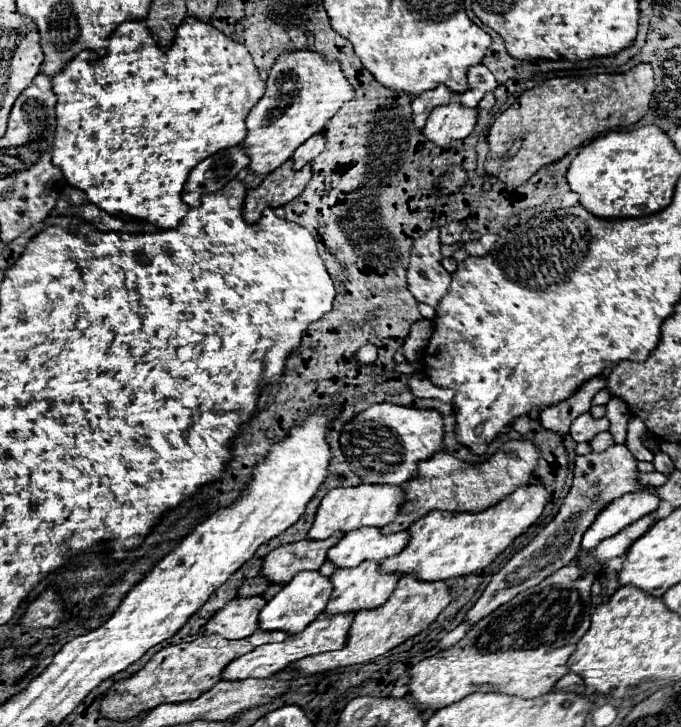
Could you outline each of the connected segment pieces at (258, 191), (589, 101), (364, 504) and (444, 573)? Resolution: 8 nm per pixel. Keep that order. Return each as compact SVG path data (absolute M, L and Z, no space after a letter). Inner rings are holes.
M292 159L286 161L276 171L266 175L256 189L248 191L242 211L244 221L256 223L262 217L264 209L284 207L288 201L296 199L304 191L310 177L312 177L310 165L306 165L300 171L292 171Z
M638 65L626 73L596 75L594 79L588 79L588 81L584 81L580 77L554 77L554 79L544 81L540 87L534 87L534 89L522 93L518 97L518 101L492 123L492 127L488 131L490 151L488 151L488 157L484 163L486 175L496 177L512 187L522 185L536 171L540 171L542 167L546 167L550 163L560 161L564 155L568 155L572 149L584 145L586 141L596 139L612 129L630 127L634 123L638 123L648 111L652 89L654 89L654 73L652 73L650 65ZM514 139L522 139L522 147L518 149L518 153L514 157L506 157Z
M358 485L358 487L338 487L324 495L312 529L308 531L308 539L322 541L332 537L334 533L350 533L360 527L384 527L392 523L400 511L400 501L404 501L404 493L396 485Z
M524 485L482 513L432 511L408 529L408 545L402 549L402 553L384 559L380 563L380 571L394 575L416 575L420 581L446 581L480 571L488 567L542 515L548 497L550 495L542 485Z

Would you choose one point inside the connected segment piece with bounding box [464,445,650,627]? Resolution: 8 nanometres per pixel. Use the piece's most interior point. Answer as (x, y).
(599, 478)

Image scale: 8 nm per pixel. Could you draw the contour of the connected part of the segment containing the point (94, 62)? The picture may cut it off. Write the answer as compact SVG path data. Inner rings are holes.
M186 17L184 23L176 31L174 45L170 45L168 49L160 49L154 43L152 35L148 33L144 21L126 21L110 37L108 55L102 57L96 51L82 51L76 59L72 59L66 65L66 69L62 69L62 73L52 77L52 91L58 97L58 103L56 103L56 119L58 121L56 121L56 139L54 139L52 163L62 169L66 181L72 187L84 191L88 201L92 201L94 205L98 205L106 213L116 215L116 217L120 217L124 221L128 221L128 219L136 221L138 219L138 221L148 221L148 223L156 225L158 229L174 229L190 209L180 197L188 173L194 169L196 163L204 161L206 157L214 155L216 151L240 145L244 141L244 137L246 137L246 123L244 123L246 115L260 101L260 97L264 95L264 89L266 89L266 83L260 79L260 73L258 73L256 65L252 63L252 57L250 57L248 49L244 45L228 39L224 33L220 33L210 23L202 23L202 21L194 19L194 17Z

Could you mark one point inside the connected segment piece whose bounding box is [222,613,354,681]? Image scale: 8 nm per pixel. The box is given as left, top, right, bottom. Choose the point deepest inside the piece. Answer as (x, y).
(328, 632)

